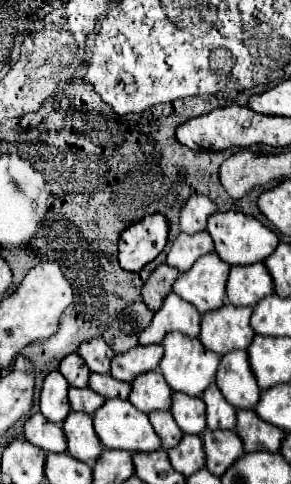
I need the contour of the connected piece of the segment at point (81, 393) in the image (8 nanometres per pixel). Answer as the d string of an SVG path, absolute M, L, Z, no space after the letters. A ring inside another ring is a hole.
M70 388L68 390L68 400L70 400L70 408L72 410L86 412L90 416L106 402L104 396L92 392L90 388Z

